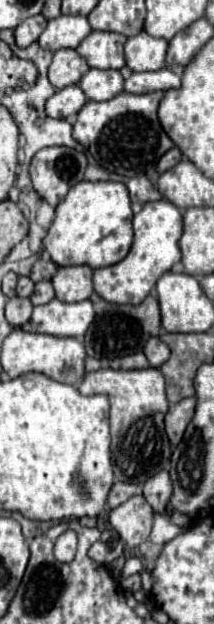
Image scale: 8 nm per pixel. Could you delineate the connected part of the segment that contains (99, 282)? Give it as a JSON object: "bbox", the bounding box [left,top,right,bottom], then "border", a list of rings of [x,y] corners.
{"bbox":[94,201,182,305],"border":[[[152,201],[134,215],[134,243],[130,253],[116,265],[94,271],[94,291],[108,303],[140,305],[156,285],[156,281],[180,261],[178,239],[182,235],[182,213],[170,201]]]}

